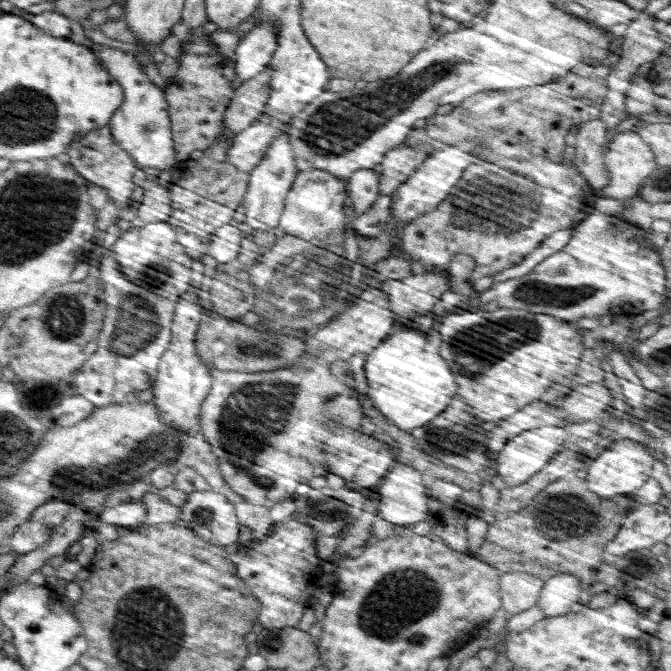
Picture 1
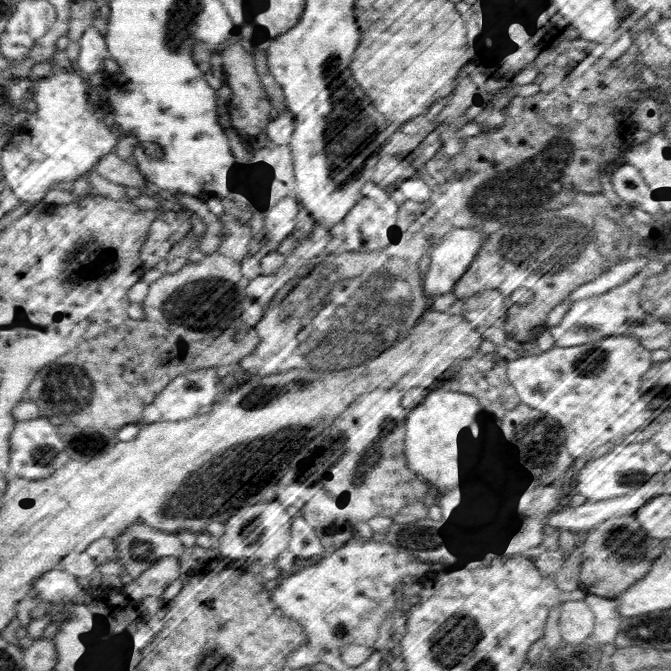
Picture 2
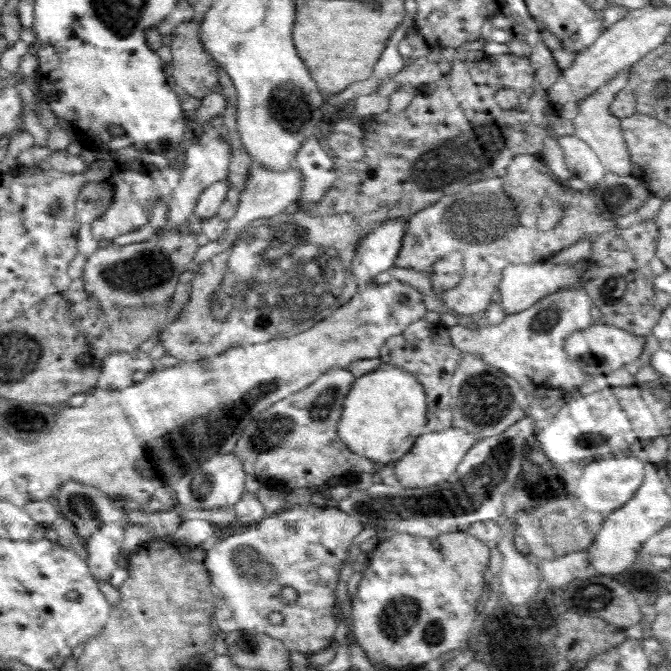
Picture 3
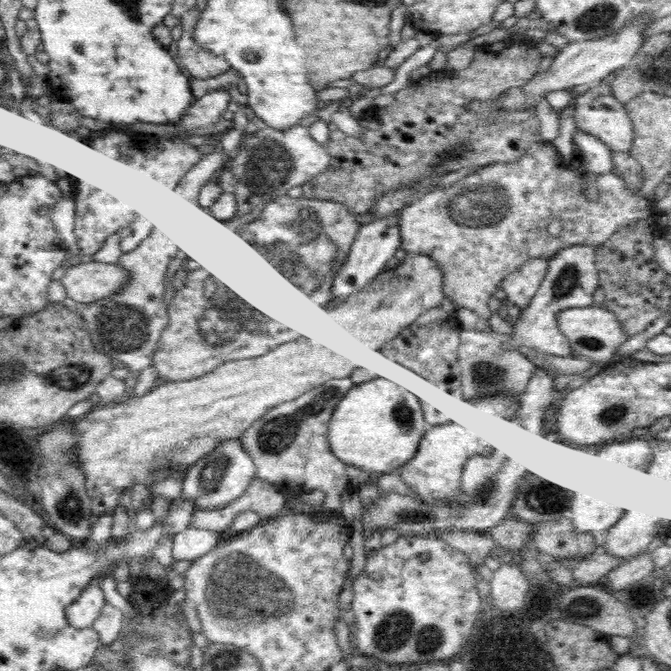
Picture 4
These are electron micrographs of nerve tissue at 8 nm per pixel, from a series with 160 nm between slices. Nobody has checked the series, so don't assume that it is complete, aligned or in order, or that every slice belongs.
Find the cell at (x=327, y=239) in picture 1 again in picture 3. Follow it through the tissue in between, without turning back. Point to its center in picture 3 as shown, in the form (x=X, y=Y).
(x=319, y=173)

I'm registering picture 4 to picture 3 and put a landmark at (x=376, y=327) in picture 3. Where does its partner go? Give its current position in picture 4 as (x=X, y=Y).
(x=384, y=312)

